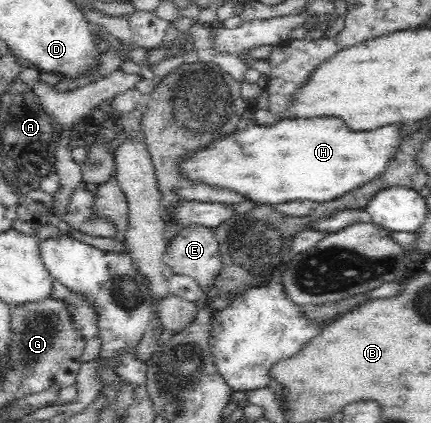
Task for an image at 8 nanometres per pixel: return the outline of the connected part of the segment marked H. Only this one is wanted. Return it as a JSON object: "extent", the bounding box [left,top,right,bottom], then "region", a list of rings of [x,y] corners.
{"extent":[174,116,400,206],"region":[[[248,116],[239,127],[242,130],[234,130],[228,136],[216,138],[210,144],[189,151],[176,158],[174,167],[180,171],[183,185],[196,186],[196,184],[208,184],[212,188],[220,190],[232,190],[256,205],[278,206],[286,202],[318,202],[326,203],[337,200],[340,196],[366,185],[372,178],[376,178],[380,172],[384,172],[386,165],[400,142],[400,126],[381,126],[374,130],[352,132],[336,117],[320,117],[309,119],[284,119],[273,125],[264,126],[253,122]]]}

